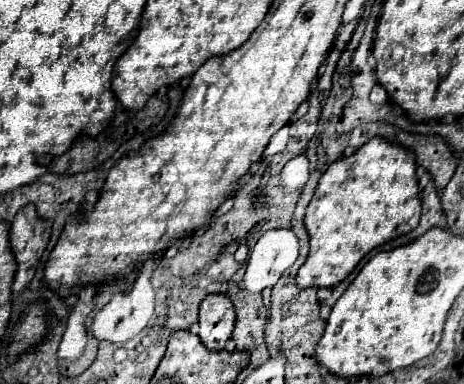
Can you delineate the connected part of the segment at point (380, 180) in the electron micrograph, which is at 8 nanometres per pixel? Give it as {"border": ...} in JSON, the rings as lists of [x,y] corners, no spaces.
{"border":[[[375,137],[321,175],[305,213],[309,257],[297,273],[299,289],[339,285],[369,251],[417,227],[421,199],[415,169],[413,153]]]}

